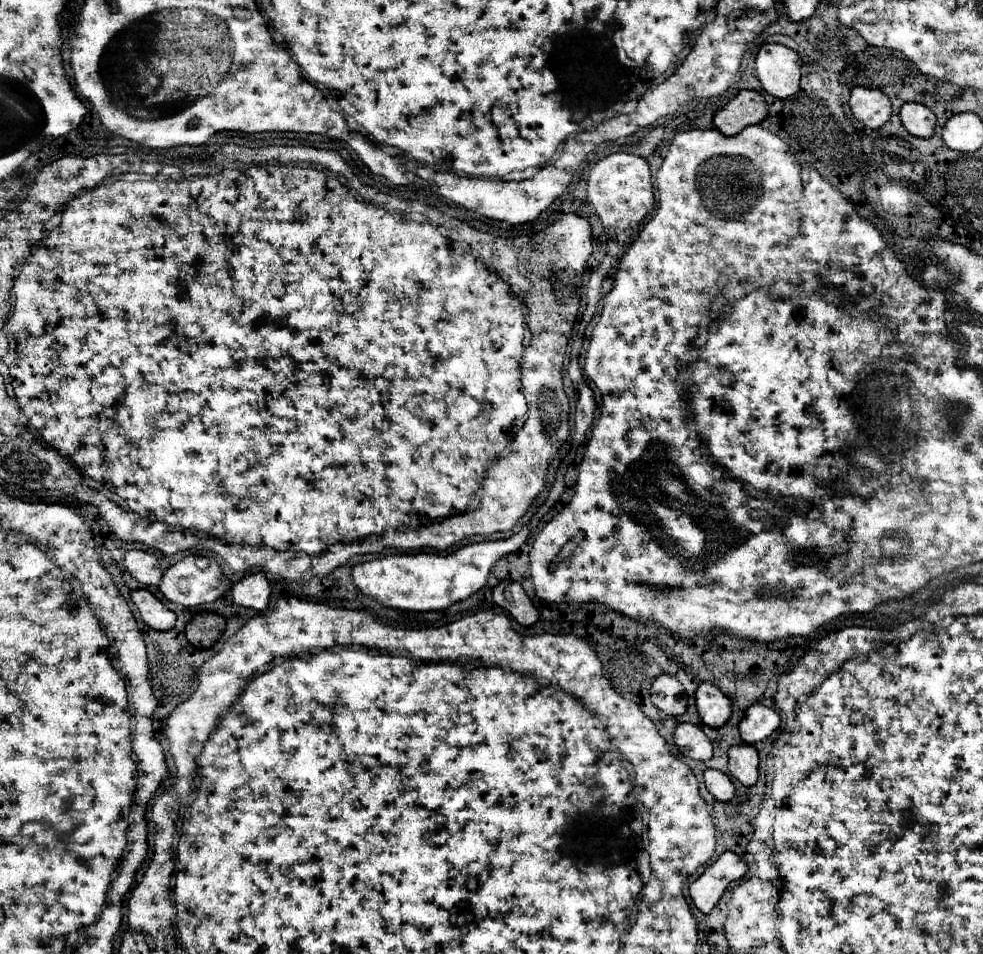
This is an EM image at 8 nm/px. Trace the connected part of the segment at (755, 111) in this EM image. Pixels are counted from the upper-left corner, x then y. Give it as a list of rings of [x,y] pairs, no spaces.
[[[740,91],[726,107],[716,111],[714,125],[724,135],[738,135],[744,127],[756,125],[768,115],[768,103],[760,91]]]

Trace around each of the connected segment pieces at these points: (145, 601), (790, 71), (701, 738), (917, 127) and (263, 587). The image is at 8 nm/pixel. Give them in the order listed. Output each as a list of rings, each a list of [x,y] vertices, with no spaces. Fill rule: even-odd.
[[[146,589],[132,591],[132,601],[138,607],[142,621],[148,627],[152,627],[156,631],[168,631],[174,627],[176,615],[160,599],[156,599],[150,591],[146,591]]]
[[[762,45],[756,55],[758,79],[764,91],[778,99],[788,99],[798,93],[800,67],[800,55],[784,45]]]
[[[680,723],[674,733],[674,741],[684,757],[696,761],[708,761],[712,757],[712,743],[698,725]]]
[[[904,103],[900,109],[900,121],[908,129],[908,133],[916,137],[932,137],[936,115],[920,103]]]
[[[250,573],[232,585],[232,599],[240,607],[264,611],[270,599],[270,583],[264,573]]]

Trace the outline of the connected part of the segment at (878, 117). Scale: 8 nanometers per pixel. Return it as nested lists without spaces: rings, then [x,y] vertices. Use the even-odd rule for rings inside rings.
[[[858,85],[852,89],[848,105],[854,117],[870,129],[882,127],[890,119],[890,113],[892,113],[888,95],[884,95],[880,89],[870,89],[864,85]]]

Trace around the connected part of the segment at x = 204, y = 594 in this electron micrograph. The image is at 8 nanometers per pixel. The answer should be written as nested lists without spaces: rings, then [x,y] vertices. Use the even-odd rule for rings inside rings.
[[[190,555],[172,565],[158,587],[168,601],[184,607],[196,607],[220,599],[228,591],[230,581],[214,559],[208,569],[198,569],[194,557]]]

